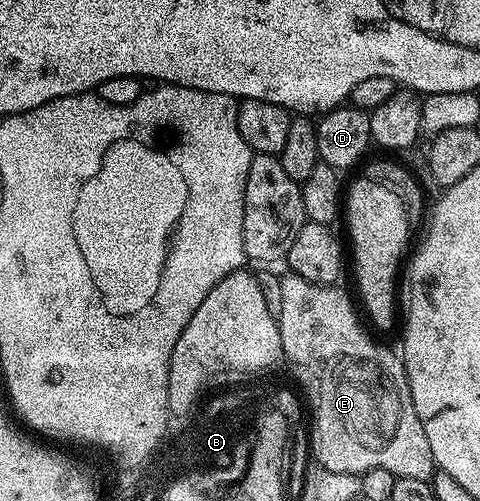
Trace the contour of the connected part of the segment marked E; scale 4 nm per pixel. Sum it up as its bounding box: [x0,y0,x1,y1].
[278,273,434,480]

